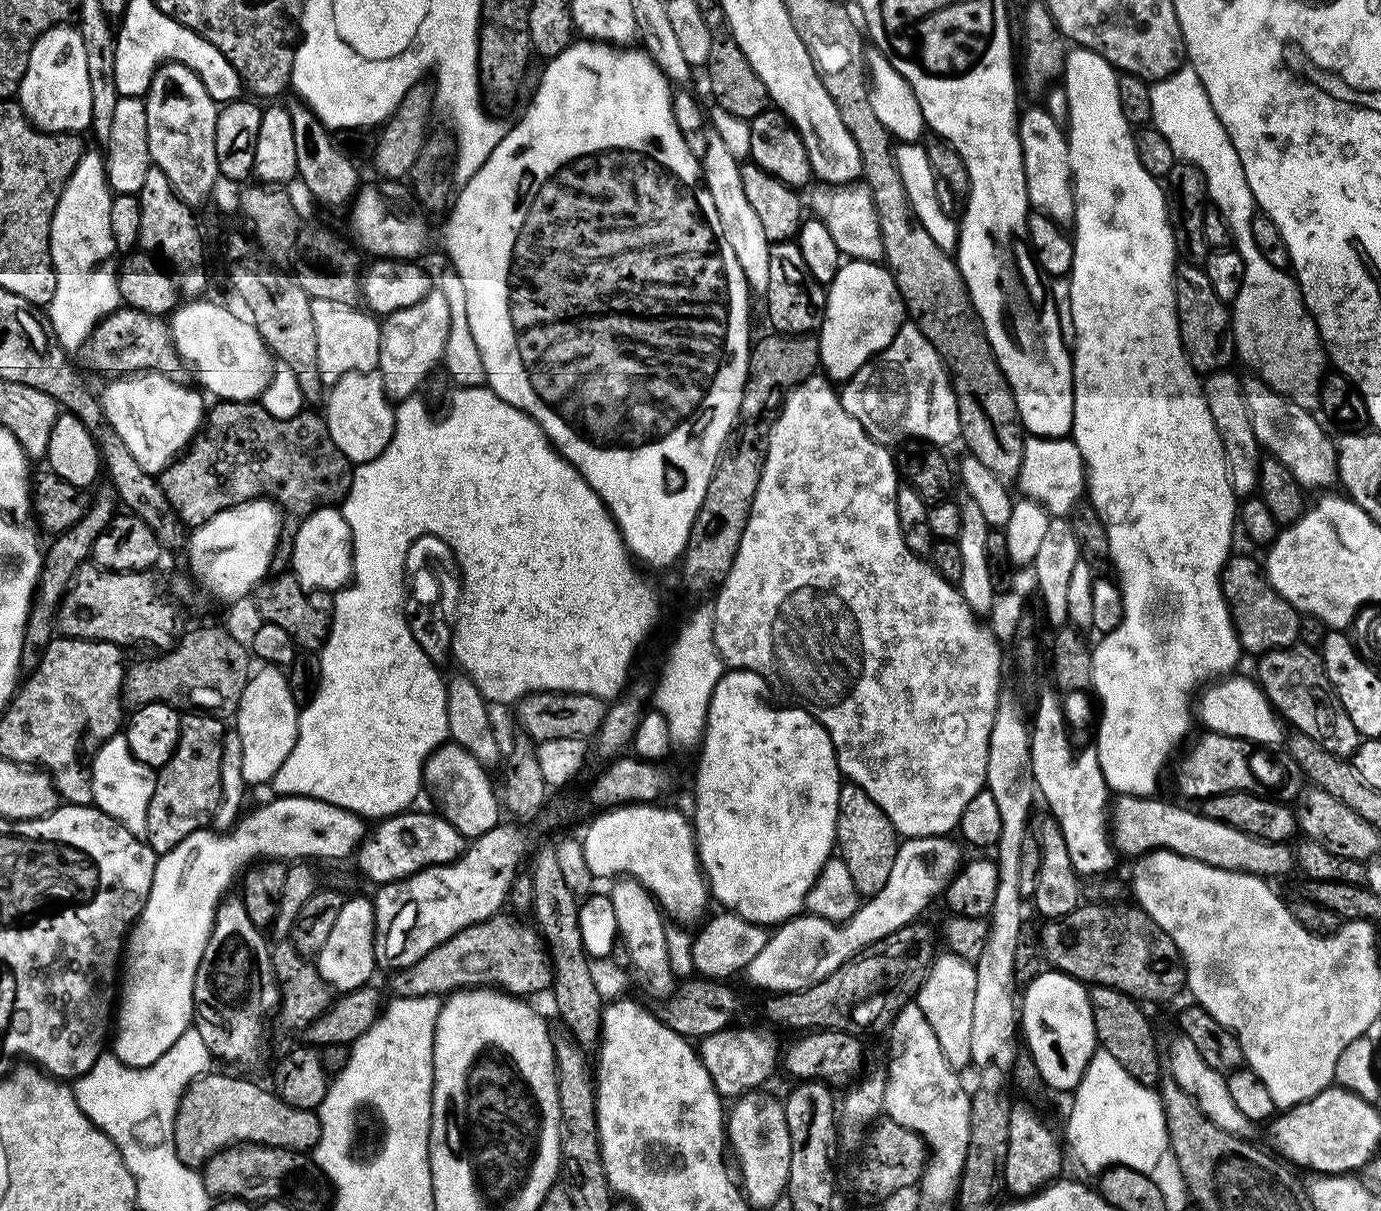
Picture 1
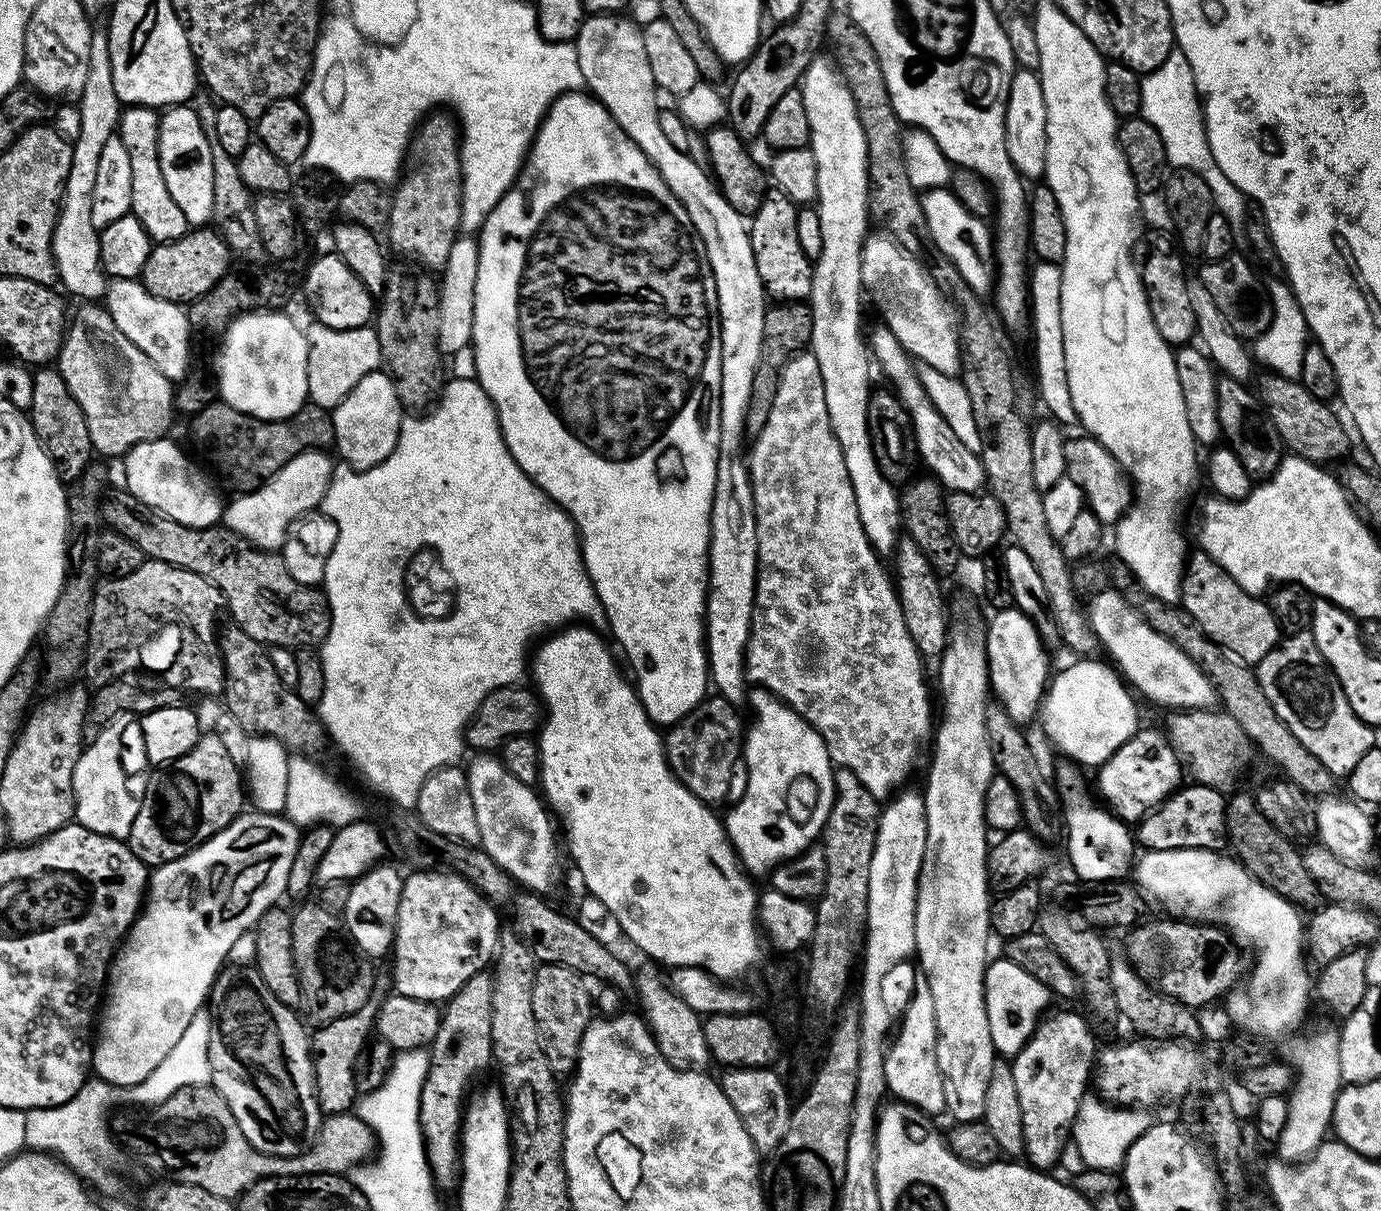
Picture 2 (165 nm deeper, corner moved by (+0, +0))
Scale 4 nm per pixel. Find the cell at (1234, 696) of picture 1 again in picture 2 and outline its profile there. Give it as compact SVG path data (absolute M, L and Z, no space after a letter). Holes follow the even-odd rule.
M1106 589L1091 597L1088 617L1097 643L1106 648L1123 679L1137 693L1145 692L1164 710L1207 709L1217 703L1215 684L1188 653L1174 640L1154 631L1138 612L1132 610L1119 593Z

